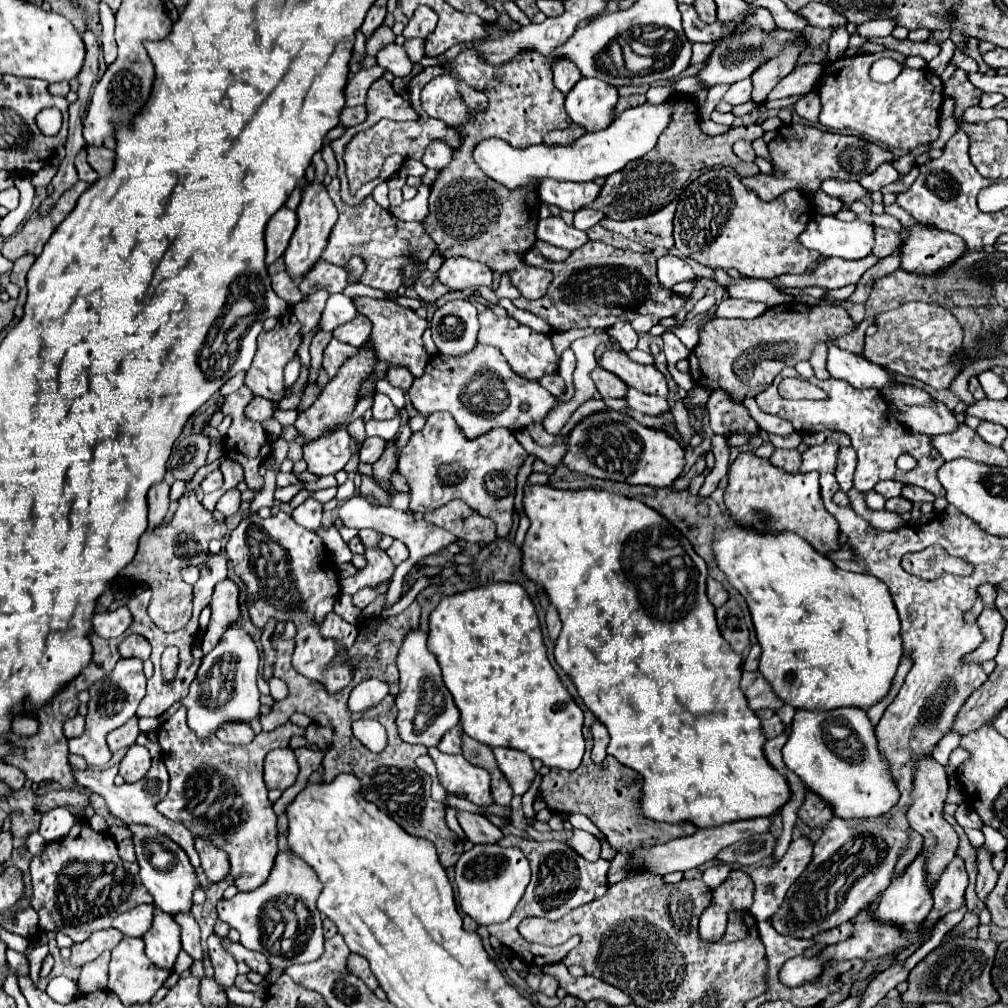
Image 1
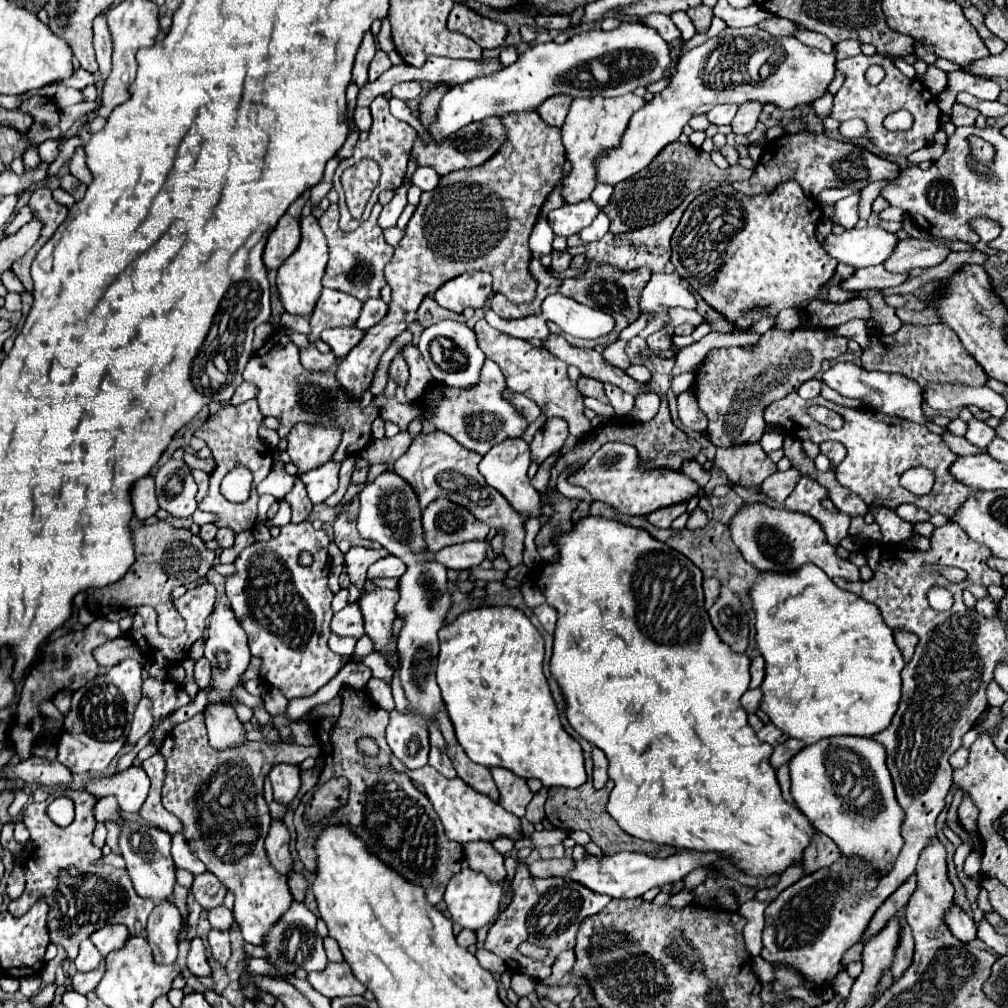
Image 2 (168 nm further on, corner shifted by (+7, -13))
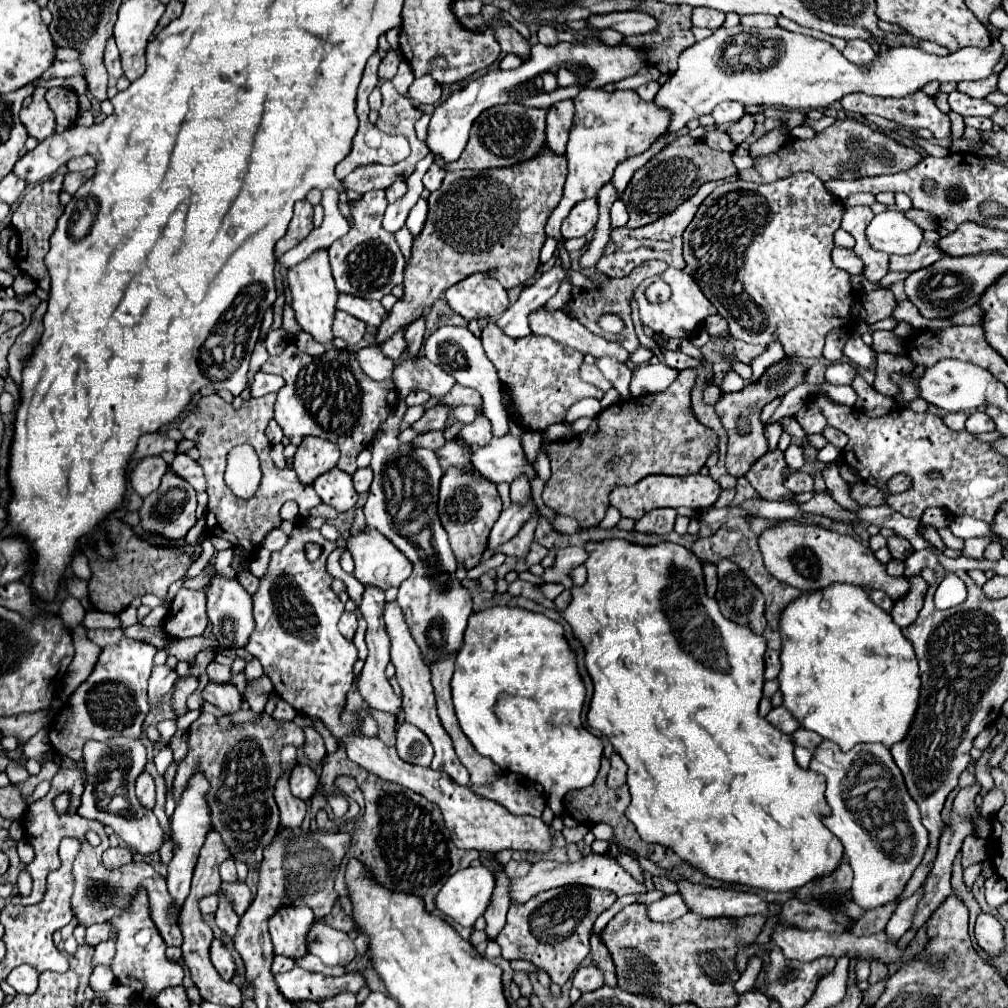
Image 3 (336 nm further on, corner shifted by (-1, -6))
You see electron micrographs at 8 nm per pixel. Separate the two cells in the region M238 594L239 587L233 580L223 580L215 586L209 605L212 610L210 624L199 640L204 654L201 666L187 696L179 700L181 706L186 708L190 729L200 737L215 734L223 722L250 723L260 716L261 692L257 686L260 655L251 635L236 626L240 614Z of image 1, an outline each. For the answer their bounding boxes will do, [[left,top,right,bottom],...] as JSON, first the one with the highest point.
[[199,580,240,656],[180,626,261,737]]

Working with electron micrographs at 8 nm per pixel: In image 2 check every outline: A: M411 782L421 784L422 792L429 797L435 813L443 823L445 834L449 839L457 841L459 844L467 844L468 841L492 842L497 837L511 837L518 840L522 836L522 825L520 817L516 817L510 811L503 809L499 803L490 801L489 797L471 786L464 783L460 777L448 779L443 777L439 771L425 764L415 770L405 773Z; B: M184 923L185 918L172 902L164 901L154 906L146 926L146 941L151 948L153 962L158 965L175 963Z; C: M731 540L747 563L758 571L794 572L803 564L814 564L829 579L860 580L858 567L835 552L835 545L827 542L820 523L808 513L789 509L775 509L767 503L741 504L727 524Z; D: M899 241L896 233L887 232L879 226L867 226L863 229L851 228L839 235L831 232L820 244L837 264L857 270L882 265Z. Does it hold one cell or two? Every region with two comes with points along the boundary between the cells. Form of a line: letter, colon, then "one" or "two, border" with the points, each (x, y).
A: one
B: one
C: one
D: one

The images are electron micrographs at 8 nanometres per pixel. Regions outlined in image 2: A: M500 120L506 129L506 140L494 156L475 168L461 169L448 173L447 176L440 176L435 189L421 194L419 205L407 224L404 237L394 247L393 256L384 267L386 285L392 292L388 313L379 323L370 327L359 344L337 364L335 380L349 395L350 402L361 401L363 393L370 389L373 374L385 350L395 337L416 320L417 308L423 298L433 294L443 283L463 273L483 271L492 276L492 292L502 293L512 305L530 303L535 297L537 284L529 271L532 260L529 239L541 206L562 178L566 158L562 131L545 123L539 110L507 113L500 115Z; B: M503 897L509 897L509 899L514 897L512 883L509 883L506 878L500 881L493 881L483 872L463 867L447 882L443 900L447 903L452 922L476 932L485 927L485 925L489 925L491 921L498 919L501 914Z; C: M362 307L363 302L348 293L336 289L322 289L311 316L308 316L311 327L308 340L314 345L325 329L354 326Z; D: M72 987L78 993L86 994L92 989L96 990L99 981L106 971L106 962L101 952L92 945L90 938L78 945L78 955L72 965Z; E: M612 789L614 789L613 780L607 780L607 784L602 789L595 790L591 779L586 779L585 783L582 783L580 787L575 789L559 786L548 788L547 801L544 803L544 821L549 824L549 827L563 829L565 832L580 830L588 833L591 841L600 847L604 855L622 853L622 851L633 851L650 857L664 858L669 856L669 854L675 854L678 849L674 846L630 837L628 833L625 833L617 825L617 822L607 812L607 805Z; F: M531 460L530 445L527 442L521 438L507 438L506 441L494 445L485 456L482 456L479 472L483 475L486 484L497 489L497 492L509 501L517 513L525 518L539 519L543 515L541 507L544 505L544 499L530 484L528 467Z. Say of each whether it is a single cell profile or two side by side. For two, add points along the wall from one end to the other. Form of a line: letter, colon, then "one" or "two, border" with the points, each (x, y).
A: one
B: one
C: one
D: two, border (104, 961), (102, 960), (90, 971), (74, 971)
E: one
F: one

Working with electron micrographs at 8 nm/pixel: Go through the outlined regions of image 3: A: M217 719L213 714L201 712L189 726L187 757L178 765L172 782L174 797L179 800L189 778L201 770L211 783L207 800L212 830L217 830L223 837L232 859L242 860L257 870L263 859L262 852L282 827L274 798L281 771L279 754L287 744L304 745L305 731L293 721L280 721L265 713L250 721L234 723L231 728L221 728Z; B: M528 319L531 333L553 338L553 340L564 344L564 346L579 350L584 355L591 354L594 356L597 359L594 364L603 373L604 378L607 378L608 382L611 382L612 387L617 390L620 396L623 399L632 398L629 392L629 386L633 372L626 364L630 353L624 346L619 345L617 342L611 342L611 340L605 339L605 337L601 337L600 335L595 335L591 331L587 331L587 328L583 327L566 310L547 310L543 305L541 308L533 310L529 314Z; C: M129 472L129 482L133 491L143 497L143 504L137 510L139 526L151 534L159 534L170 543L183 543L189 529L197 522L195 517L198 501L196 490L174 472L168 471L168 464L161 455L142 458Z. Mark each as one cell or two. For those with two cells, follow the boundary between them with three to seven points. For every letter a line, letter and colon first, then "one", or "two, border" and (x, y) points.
A: one
B: two, border (597, 359), (602, 356), (613, 356), (625, 363)
C: two, border (168, 471), (161, 478), (157, 489), (143, 497)

